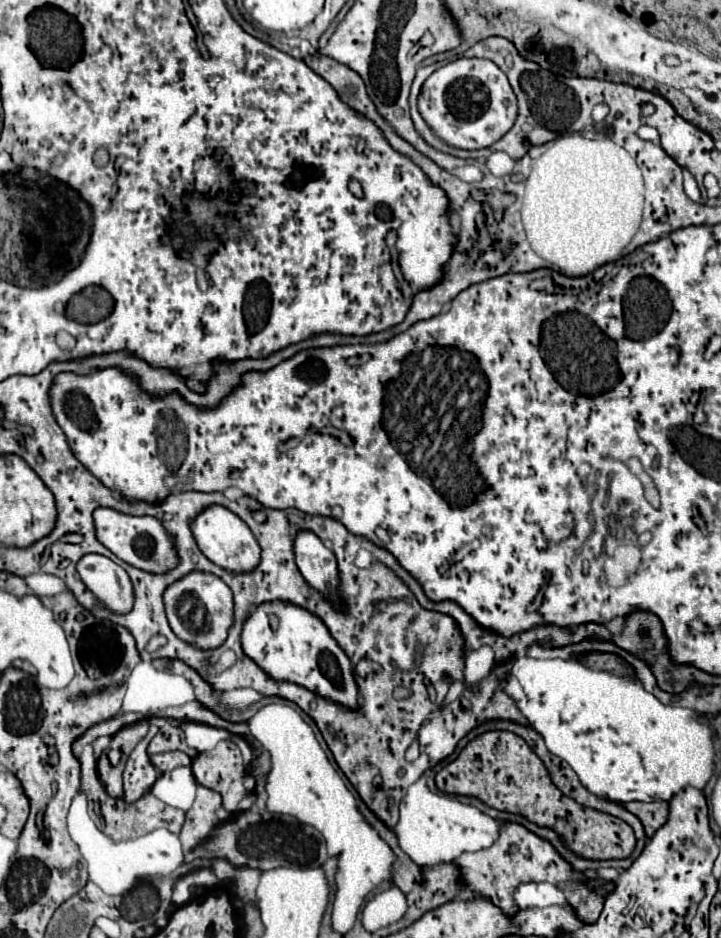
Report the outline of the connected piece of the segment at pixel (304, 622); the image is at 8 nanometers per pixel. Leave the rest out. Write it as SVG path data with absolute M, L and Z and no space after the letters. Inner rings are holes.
M266 602L254 608L242 630L242 648L270 678L278 682L294 682L310 692L342 704L348 710L358 710L358 684L348 656L330 636L328 628L314 614L284 602Z

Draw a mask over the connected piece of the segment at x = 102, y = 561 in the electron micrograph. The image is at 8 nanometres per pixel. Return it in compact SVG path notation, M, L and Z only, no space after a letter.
M86 554L76 564L86 588L114 614L128 614L134 606L134 588L130 576L100 554Z

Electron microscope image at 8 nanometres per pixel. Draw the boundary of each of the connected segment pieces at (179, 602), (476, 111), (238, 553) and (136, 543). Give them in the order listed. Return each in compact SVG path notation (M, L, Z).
M192 572L184 580L172 584L164 592L164 604L172 632L198 650L220 648L228 638L228 630L234 626L232 590L218 576L208 572Z
M458 58L436 70L422 86L418 110L440 140L454 148L478 150L498 142L516 122L518 100L506 74L490 60Z
M210 506L206 508L194 522L192 522L192 532L196 538L198 548L202 554L212 560L216 566L234 572L234 574L250 574L258 568L258 562L262 560L262 550L250 532L250 528L230 510L222 506Z
M98 508L94 512L94 524L96 524L96 538L100 544L104 544L114 556L124 560L126 564L150 572L150 574L166 574L174 570L180 562L178 550L174 546L174 540L162 526L158 518L152 516L128 516L120 514L112 508Z

